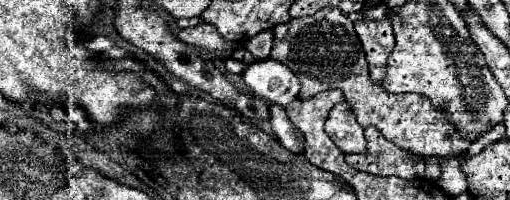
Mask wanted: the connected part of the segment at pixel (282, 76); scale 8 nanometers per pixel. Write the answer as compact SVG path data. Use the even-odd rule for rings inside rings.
M273 59L247 65L243 71L243 81L253 91L253 95L283 107L289 105L301 89L297 75L287 65Z

